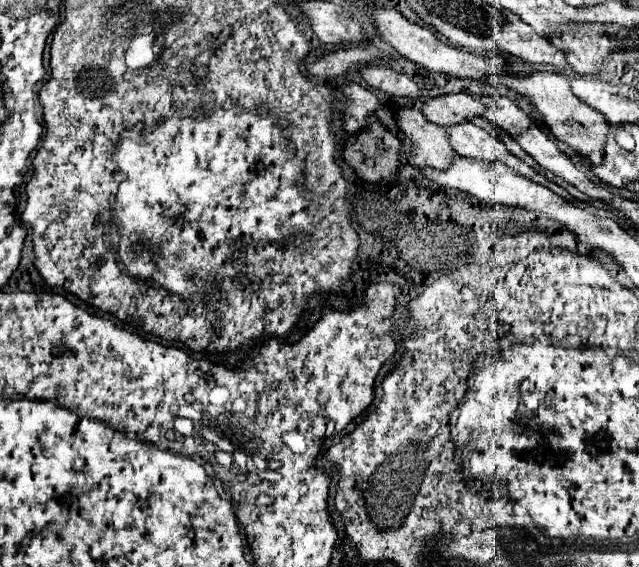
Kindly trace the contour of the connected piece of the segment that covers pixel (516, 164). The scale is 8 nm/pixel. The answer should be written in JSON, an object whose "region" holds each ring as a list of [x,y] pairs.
{"region":[[[460,123],[454,127],[446,127],[446,131],[448,131],[450,143],[458,155],[504,163],[506,167],[516,169],[520,175],[524,175],[536,183],[545,184],[549,181],[526,163],[516,159],[496,135],[476,127],[474,123]]]}

